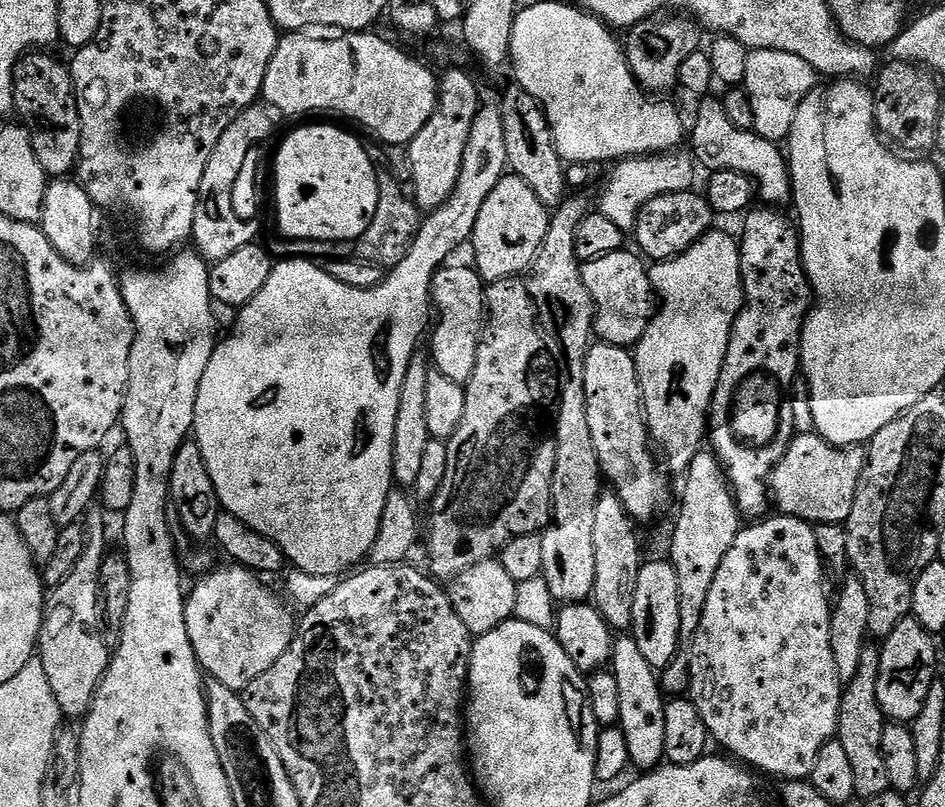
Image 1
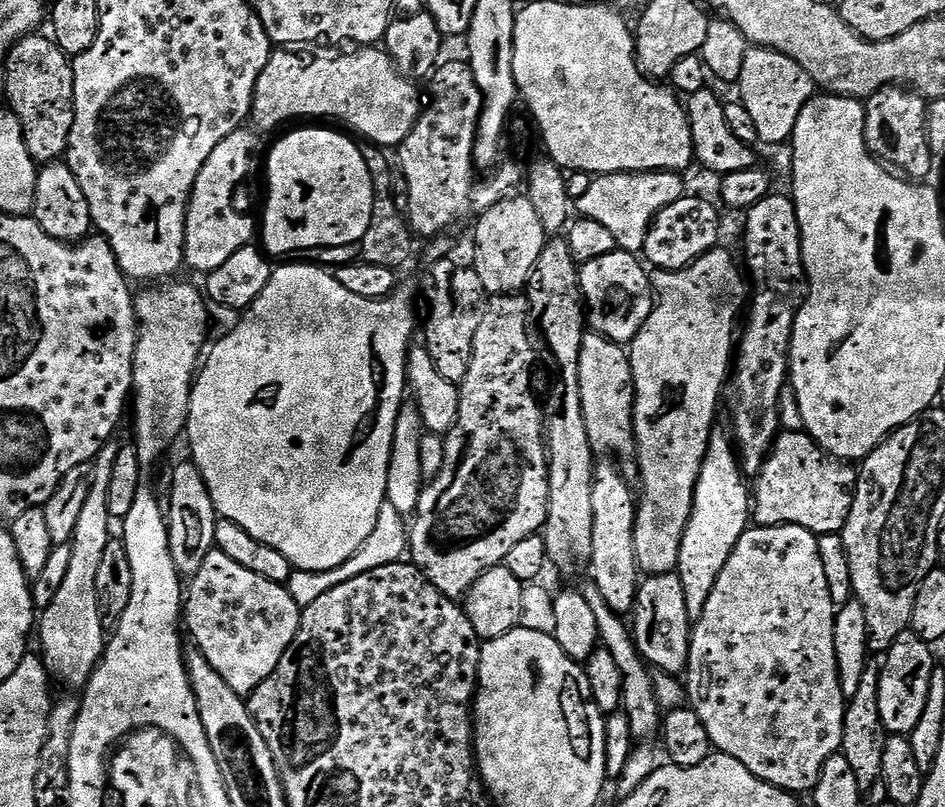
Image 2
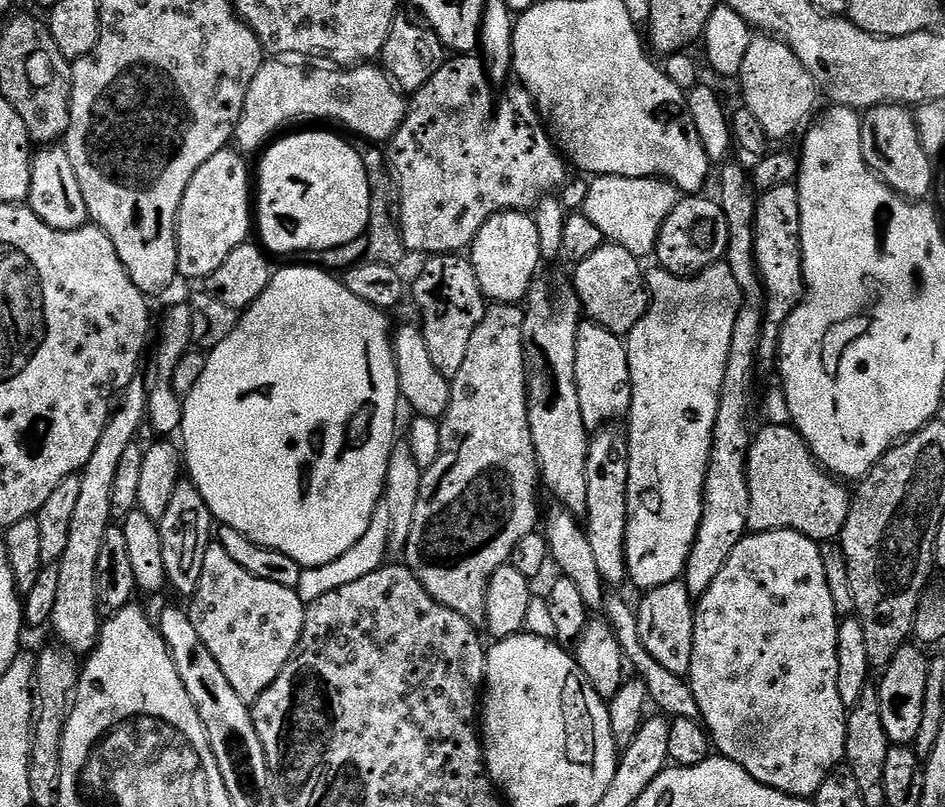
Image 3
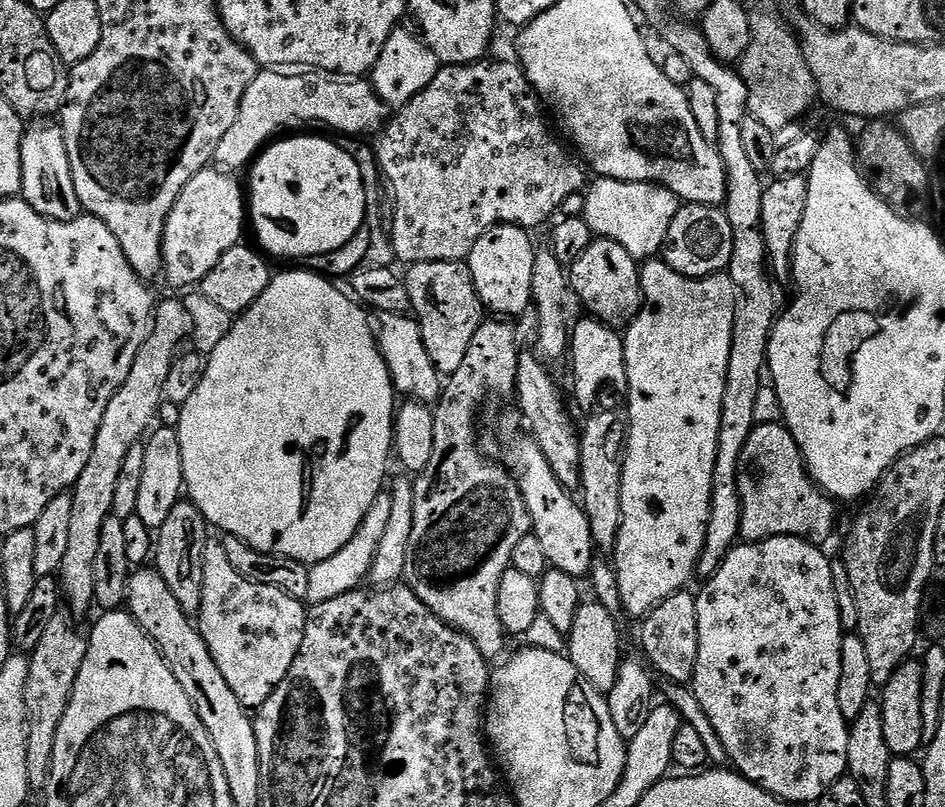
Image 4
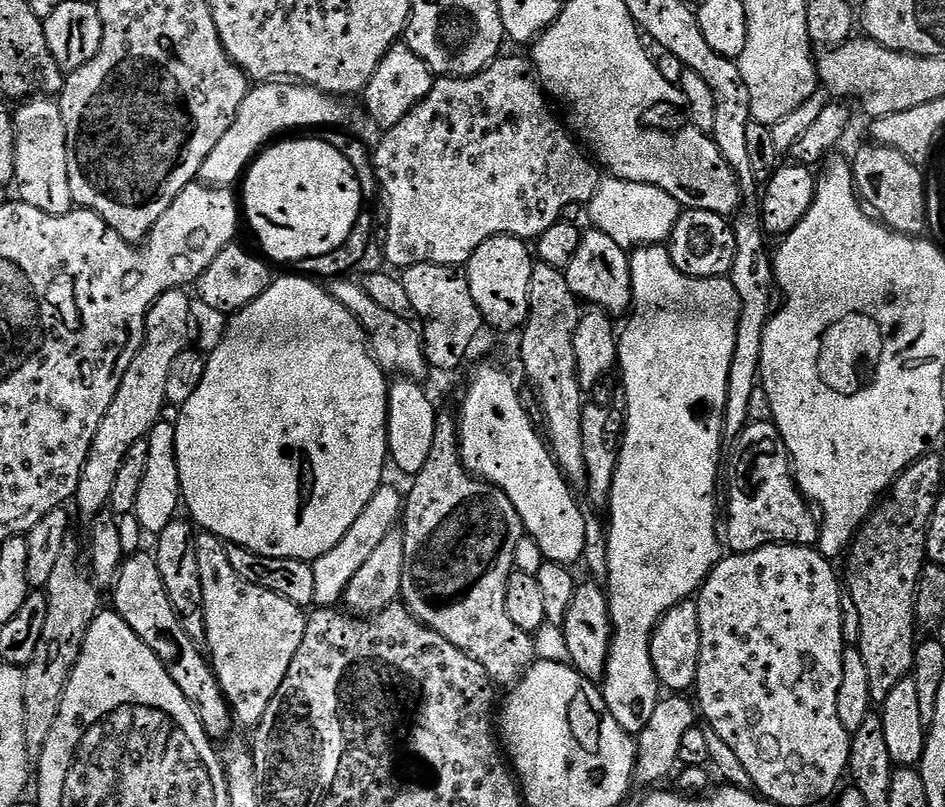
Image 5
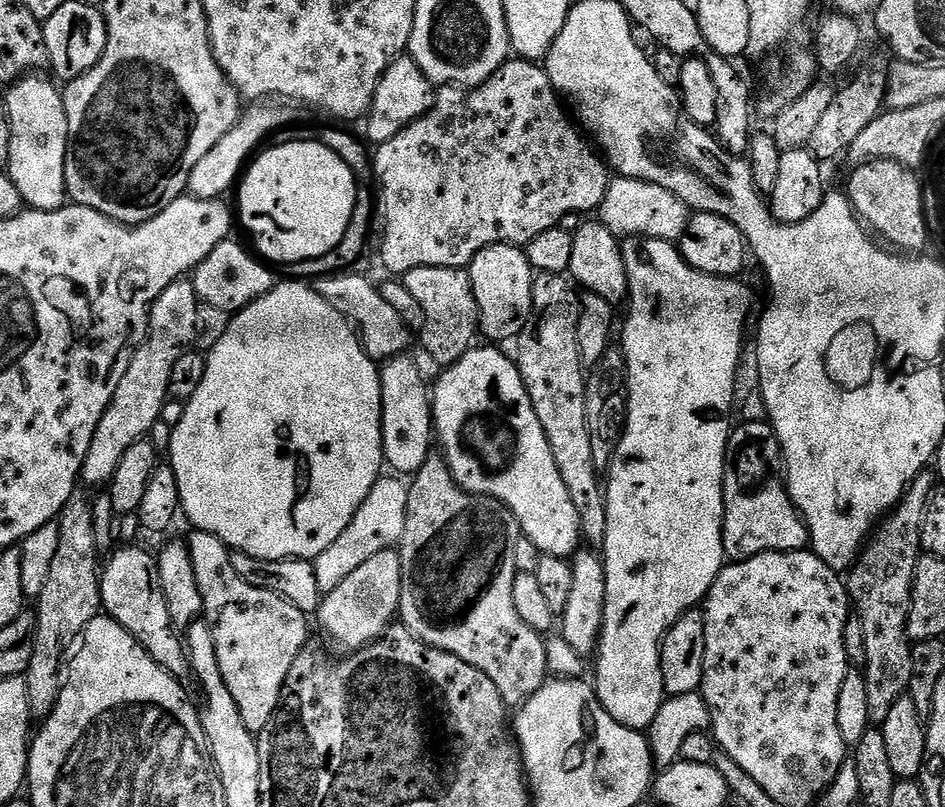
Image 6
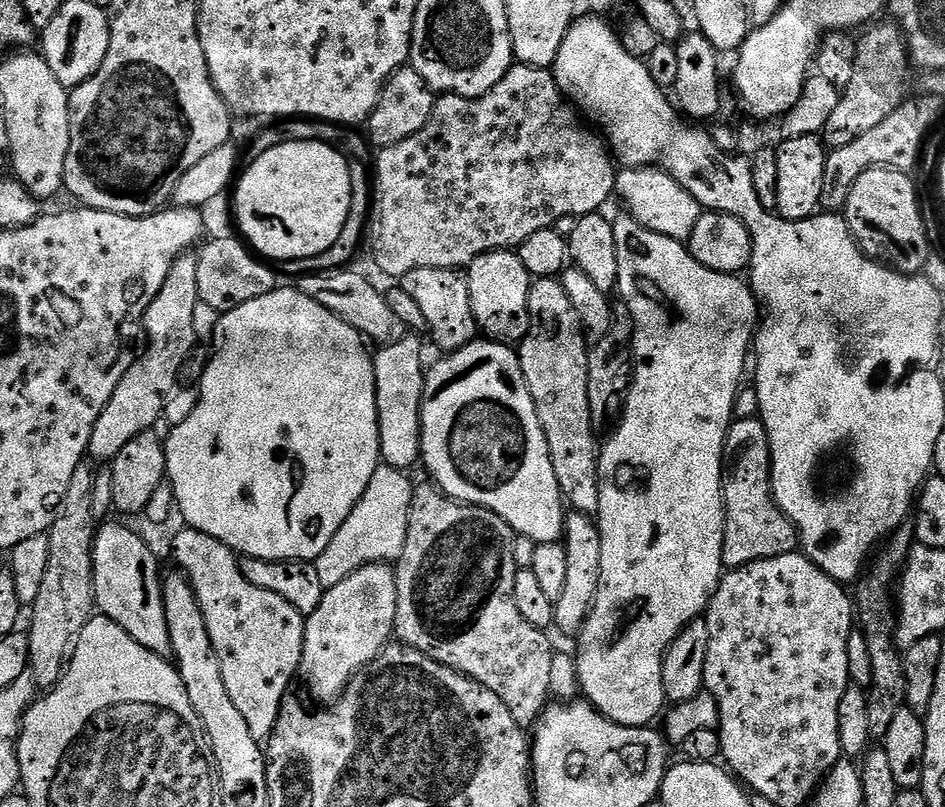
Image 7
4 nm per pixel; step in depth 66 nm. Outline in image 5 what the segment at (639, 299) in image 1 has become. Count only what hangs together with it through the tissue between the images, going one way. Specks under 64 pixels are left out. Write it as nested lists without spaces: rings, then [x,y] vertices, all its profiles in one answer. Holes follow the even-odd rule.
[[[588,230],[581,235],[578,254],[566,269],[570,290],[585,305],[600,308],[609,314],[627,313],[632,303],[632,261],[629,253],[610,234]],[[628,308],[628,310],[627,310]]]

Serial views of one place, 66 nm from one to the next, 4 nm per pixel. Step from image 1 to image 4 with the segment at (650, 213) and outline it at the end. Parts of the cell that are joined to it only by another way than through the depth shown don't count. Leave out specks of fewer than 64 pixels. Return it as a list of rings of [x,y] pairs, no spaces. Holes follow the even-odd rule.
[[[681,203],[678,214],[674,214],[670,222],[670,230],[666,230],[666,242],[662,249],[664,264],[691,280],[705,280],[727,269],[730,254],[734,254],[734,230],[723,207]]]

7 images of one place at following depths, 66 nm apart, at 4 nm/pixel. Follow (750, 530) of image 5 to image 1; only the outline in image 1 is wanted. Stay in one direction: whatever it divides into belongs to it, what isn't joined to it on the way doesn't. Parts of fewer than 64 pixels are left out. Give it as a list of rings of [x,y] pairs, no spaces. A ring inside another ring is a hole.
[[[815,431],[793,436],[792,444],[772,472],[770,481],[775,507],[776,504],[780,507],[777,508],[779,515],[793,516],[813,526],[847,525],[850,510],[854,510],[865,459],[863,447],[839,448],[816,435]]]

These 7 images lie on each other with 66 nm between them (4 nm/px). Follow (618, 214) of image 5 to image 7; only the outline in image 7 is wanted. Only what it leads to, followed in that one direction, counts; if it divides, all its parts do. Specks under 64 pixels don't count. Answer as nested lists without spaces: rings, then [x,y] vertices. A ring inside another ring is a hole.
[[[658,166],[624,168],[617,175],[615,195],[628,203],[627,211],[642,227],[681,242],[687,242],[690,238],[702,211],[700,203],[686,190],[682,190],[682,186],[674,182],[670,173],[663,172]]]

